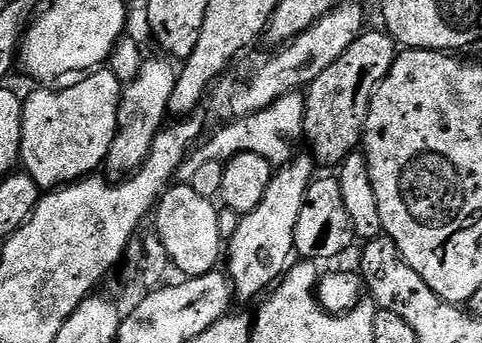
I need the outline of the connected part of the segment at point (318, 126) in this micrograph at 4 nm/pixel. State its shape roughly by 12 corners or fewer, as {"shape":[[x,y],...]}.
{"shape":[[363,30],[305,88],[304,143],[319,168],[359,150],[395,54]]}

